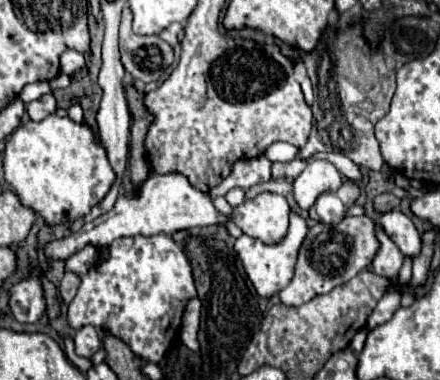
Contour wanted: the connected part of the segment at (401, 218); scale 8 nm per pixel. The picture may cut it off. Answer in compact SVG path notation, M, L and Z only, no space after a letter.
M389 211L389 213L381 215L377 221L385 229L385 233L395 241L395 245L399 247L399 251L405 257L413 259L421 253L421 235L405 213Z

